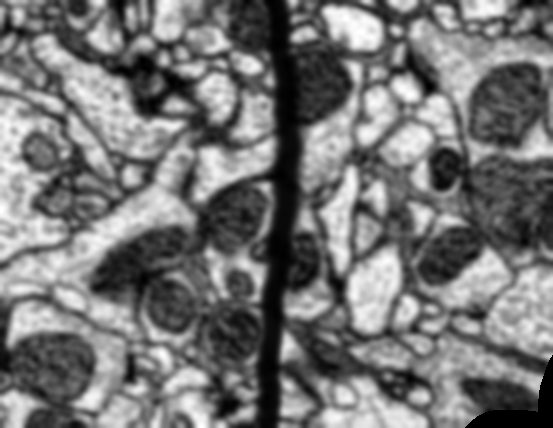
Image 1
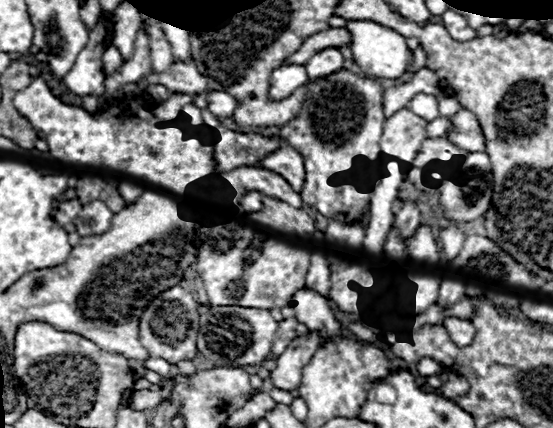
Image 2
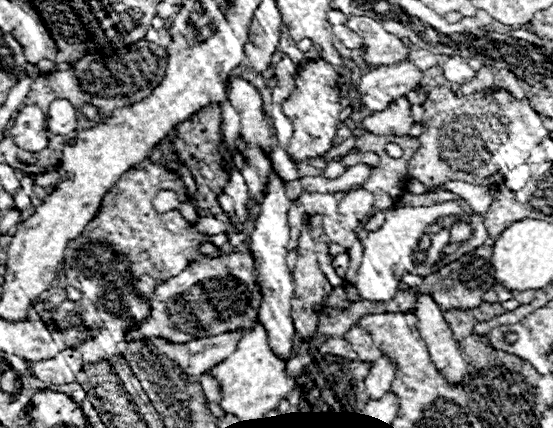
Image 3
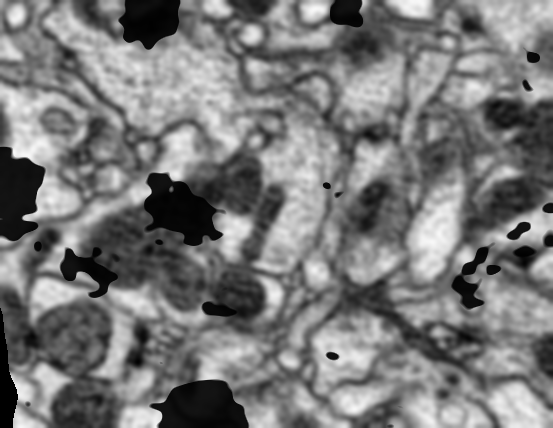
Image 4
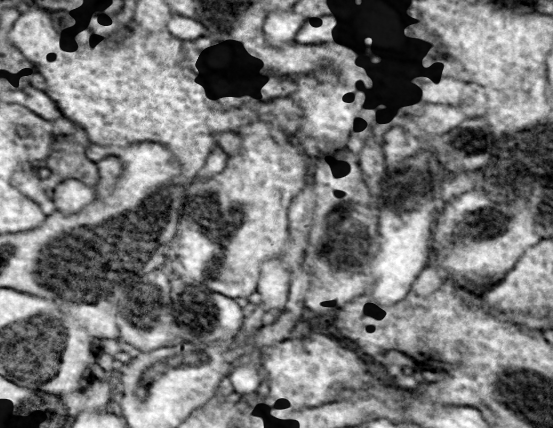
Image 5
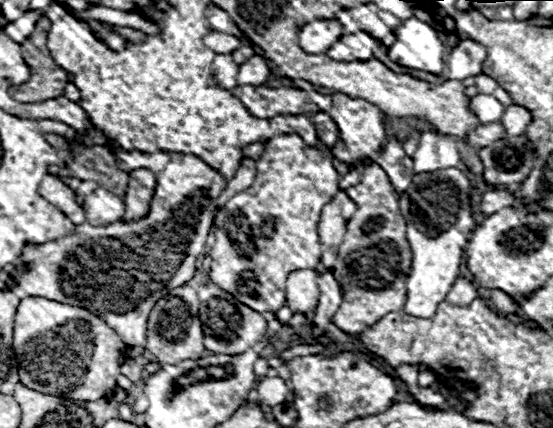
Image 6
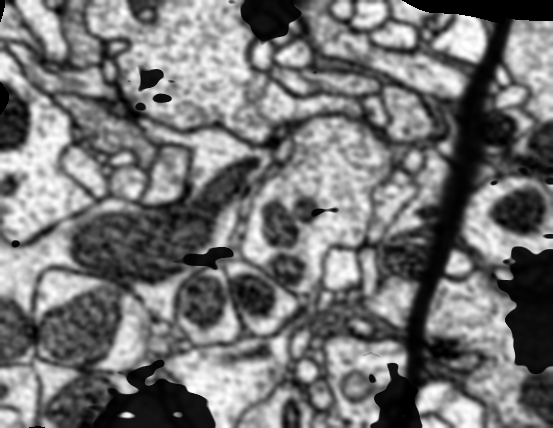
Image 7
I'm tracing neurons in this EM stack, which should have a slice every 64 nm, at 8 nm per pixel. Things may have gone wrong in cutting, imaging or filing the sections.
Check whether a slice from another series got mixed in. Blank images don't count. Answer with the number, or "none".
3

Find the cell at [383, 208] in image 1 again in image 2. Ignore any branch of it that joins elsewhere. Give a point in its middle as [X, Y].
[408, 222]

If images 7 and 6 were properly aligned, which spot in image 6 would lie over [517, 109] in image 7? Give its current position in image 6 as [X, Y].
[532, 132]

